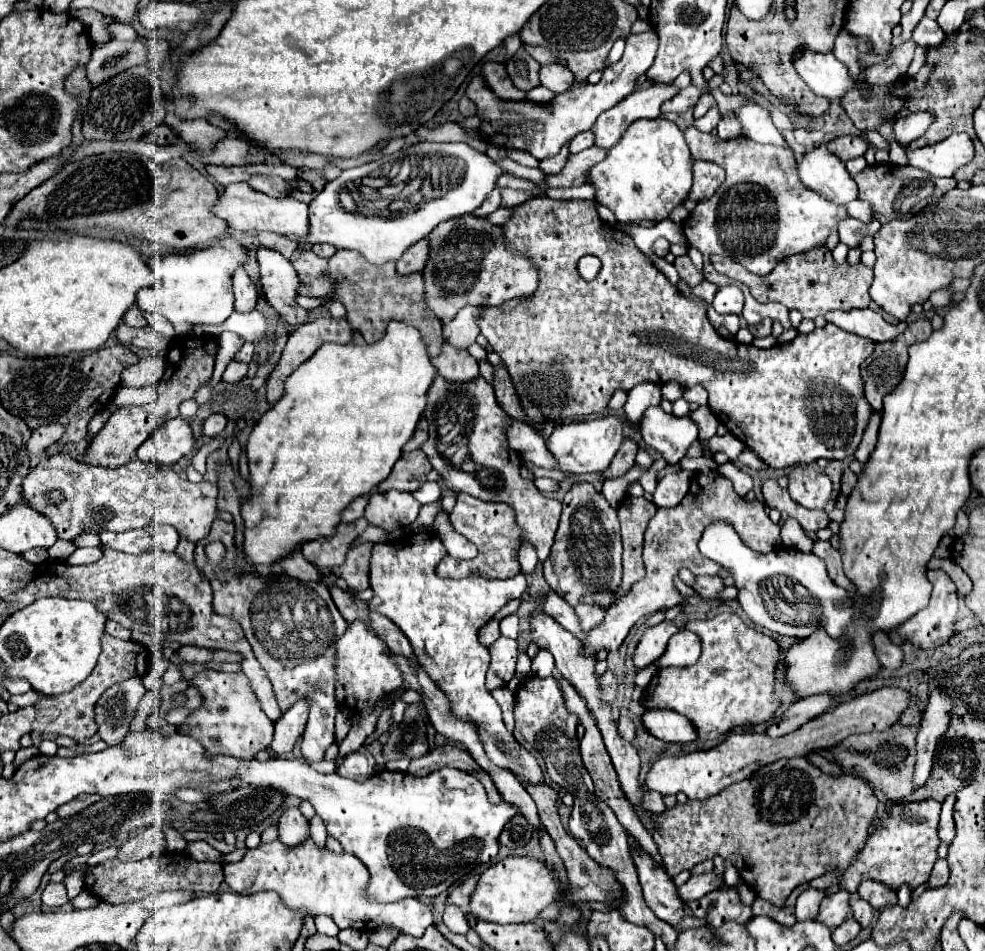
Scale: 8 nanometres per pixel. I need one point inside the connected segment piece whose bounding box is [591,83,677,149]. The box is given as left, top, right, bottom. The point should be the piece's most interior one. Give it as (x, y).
(645, 103)

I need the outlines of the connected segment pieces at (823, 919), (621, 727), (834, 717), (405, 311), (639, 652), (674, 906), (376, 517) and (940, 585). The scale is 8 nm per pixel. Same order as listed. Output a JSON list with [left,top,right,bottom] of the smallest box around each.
[[815,891,849,927],[617,715,635,741],[645,687,909,799],[329,249,443,355],[633,621,679,669],[635,853,683,925],[365,489,421,531],[897,571,959,649]]

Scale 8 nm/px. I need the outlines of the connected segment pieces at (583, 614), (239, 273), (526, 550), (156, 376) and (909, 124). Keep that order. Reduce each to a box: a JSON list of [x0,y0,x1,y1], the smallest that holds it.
[[575,605,605,631],[233,269,257,313],[519,545,537,573],[121,355,165,388],[893,111,935,147]]

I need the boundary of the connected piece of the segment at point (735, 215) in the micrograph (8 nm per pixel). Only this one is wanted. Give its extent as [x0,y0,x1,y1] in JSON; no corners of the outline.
[681,125,847,287]

